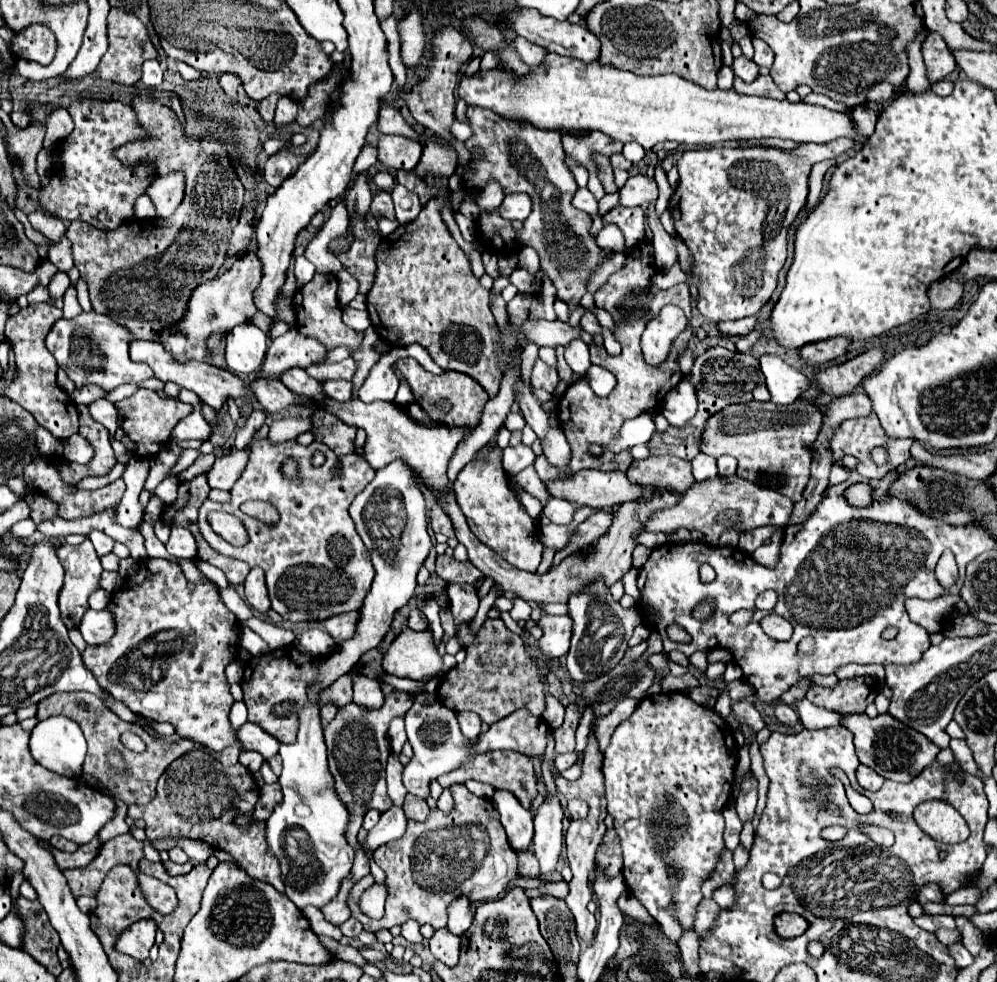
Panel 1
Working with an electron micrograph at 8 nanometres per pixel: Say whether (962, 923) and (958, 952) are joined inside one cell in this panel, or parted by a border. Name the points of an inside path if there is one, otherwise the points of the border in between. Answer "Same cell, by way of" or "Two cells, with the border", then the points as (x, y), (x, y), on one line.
Two cells, with the border (961, 944), (964, 945), (964, 947), (966, 947), (966, 949), (968, 949), (968, 951), (970, 951), (970, 953), (975, 958)

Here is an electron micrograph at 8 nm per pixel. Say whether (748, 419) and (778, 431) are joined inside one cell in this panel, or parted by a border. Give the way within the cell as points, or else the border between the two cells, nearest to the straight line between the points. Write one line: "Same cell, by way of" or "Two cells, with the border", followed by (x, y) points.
Same cell, by way of (764, 425)

